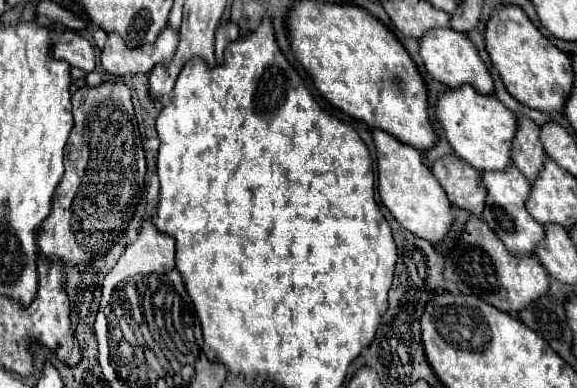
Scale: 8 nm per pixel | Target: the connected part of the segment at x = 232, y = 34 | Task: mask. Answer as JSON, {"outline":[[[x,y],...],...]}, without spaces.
{"outline":[[[224,23],[216,29],[216,61],[222,63],[224,59],[224,47],[232,41],[232,39],[238,39],[238,25],[236,23]]]}

